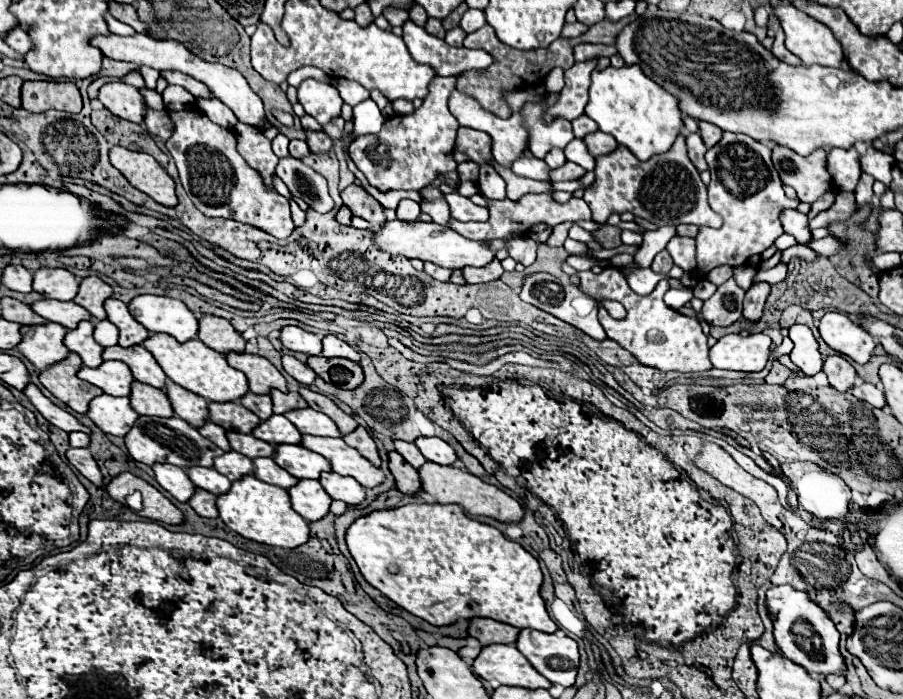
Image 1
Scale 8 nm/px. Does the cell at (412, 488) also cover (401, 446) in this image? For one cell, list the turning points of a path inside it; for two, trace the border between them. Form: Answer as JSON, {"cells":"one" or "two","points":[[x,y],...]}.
{"cells":"two","points":[[395,450],[401,455],[401,458],[405,459],[405,462],[408,462],[410,465],[412,465],[412,467],[414,467],[414,469],[418,470]]}

